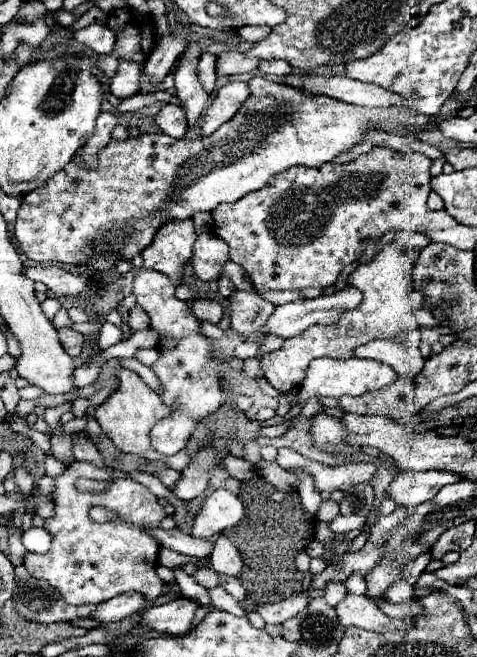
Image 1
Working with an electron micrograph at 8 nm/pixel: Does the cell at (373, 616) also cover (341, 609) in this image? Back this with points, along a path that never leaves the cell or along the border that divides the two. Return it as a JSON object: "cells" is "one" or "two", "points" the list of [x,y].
{"cells":"one","points":[[357,616]]}

